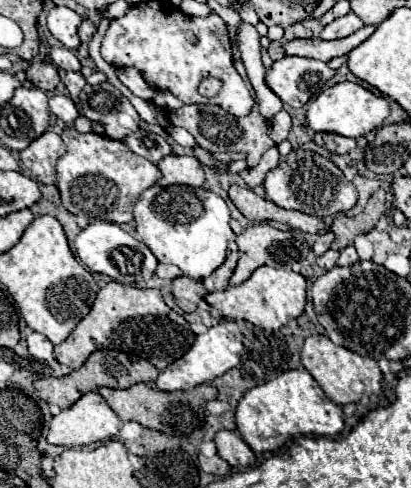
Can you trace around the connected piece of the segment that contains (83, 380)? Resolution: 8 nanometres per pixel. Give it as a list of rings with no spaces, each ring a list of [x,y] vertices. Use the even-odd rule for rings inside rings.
[[[96,351],[90,355],[90,359],[76,371],[72,371],[66,377],[49,377],[40,378],[34,381],[34,387],[40,395],[40,399],[44,399],[46,403],[54,403],[60,409],[68,409],[70,405],[74,405],[84,393],[88,391],[96,391],[98,387],[112,387],[112,389],[128,389],[136,383],[148,383],[155,381],[159,371],[150,362],[136,357],[135,355],[126,355],[122,351]]]

